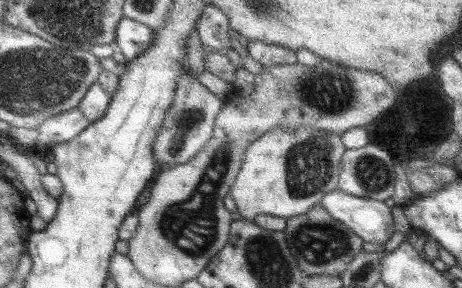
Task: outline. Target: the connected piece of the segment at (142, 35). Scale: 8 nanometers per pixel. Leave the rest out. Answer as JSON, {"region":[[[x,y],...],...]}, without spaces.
{"region":[[[123,18],[118,26],[115,46],[127,60],[135,60],[148,52],[154,46],[155,40],[154,28],[131,18]]]}

